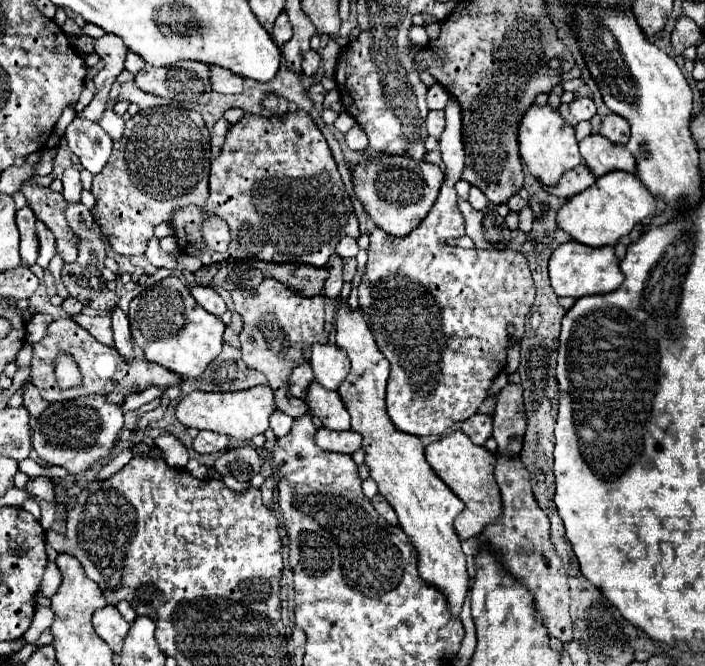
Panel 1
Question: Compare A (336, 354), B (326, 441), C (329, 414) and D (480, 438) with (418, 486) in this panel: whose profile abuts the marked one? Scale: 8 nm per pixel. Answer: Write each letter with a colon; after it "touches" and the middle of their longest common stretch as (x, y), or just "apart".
A: touches (349, 360)
B: touches (359, 434)
C: touches (345, 408)
D: apart

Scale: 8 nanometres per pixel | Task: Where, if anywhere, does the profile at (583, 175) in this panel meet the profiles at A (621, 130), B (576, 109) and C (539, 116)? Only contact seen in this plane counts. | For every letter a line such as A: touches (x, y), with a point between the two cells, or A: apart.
A: apart
B: apart
C: touches (561, 175)

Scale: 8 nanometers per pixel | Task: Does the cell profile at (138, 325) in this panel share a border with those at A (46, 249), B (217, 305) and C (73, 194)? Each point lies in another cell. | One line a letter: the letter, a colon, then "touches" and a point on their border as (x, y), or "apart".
A: apart
B: touches (200, 304)
C: apart

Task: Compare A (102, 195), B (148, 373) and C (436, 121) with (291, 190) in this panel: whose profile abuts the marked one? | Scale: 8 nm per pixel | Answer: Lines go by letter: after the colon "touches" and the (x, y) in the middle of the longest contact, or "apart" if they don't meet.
A: touches (205, 199)
B: apart
C: apart

